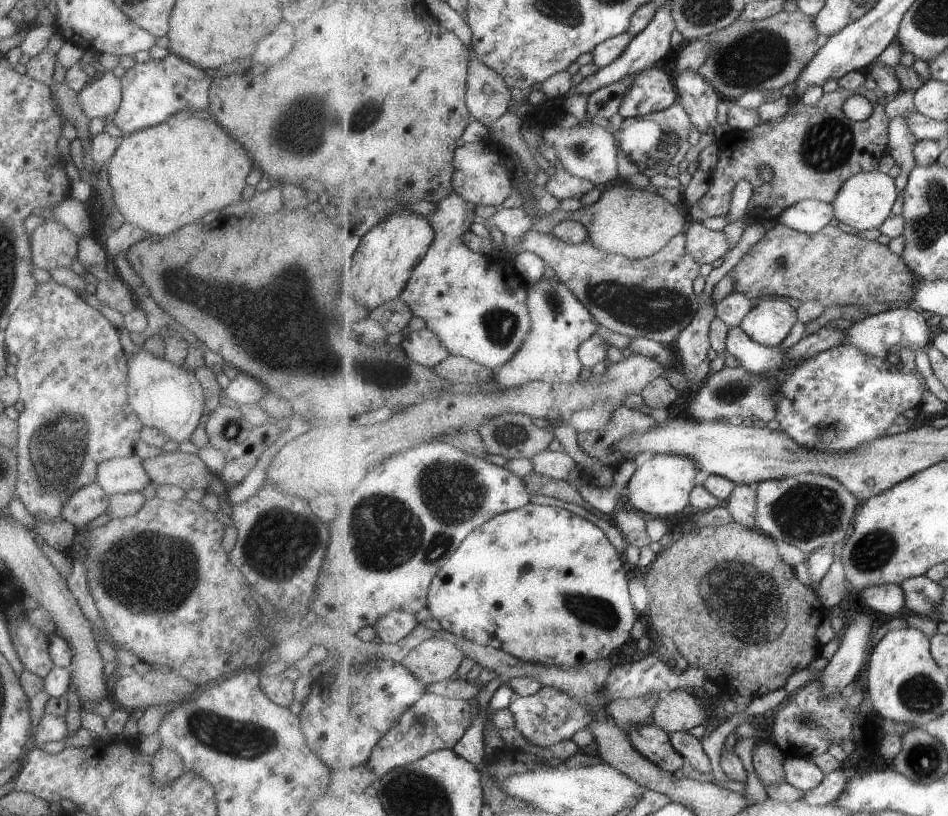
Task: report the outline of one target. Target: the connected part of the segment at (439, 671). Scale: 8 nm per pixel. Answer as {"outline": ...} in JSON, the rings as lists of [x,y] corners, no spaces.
{"outline":[[[438,637],[425,640],[403,663],[427,685],[457,677],[467,654],[456,643]]]}

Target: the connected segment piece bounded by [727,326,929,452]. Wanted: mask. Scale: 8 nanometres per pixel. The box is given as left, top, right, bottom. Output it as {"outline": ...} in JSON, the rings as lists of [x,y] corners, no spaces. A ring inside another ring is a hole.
{"outline":[[[737,326],[730,329],[727,350],[735,354],[742,361],[742,365],[755,372],[755,375],[766,378],[778,375],[781,378],[777,392],[782,392],[783,398],[778,403],[776,420],[781,424],[781,430],[789,432],[800,444],[811,449],[849,451],[862,443],[885,437],[896,418],[900,418],[906,410],[921,409],[929,391],[928,380],[924,374],[919,371],[900,370],[900,365],[892,366],[890,360],[864,353],[854,345],[842,344],[796,363],[781,346],[769,347],[760,344],[745,331],[745,328]]]}

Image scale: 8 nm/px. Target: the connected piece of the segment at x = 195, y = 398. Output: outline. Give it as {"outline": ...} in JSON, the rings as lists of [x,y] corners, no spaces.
{"outline":[[[143,348],[132,356],[127,355],[127,371],[128,400],[144,427],[157,428],[167,434],[170,440],[174,440],[179,444],[195,436],[194,432],[198,428],[202,416],[207,414],[207,411],[204,409],[205,390],[196,378],[194,371],[172,364],[164,358],[157,358],[149,352],[145,352]]]}

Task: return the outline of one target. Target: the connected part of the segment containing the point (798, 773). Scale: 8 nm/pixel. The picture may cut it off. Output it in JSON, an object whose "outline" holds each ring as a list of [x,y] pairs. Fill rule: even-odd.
{"outline":[[[787,756],[784,766],[786,782],[803,791],[815,789],[827,777],[826,772],[808,757]]]}

